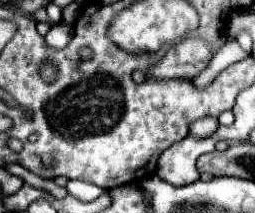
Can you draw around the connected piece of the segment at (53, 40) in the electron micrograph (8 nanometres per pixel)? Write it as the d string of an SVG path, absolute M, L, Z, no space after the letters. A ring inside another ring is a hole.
M59 23L59 25L53 25L49 29L49 33L45 35L45 41L49 47L55 47L55 49L63 49L73 37L73 27L67 25L67 23Z

